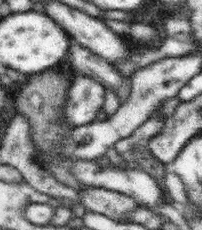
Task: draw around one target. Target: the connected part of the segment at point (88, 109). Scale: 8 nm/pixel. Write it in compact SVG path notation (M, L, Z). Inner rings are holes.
M76 73L65 106L59 112L59 121L73 126L91 124L97 120L105 104L105 87L96 80Z

